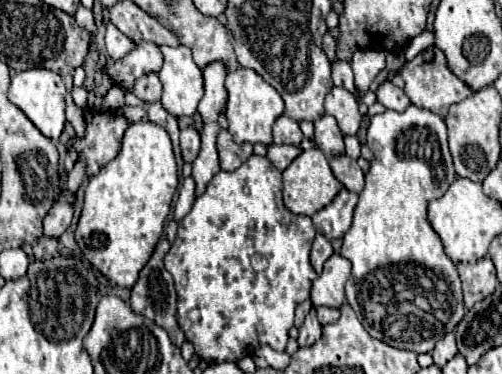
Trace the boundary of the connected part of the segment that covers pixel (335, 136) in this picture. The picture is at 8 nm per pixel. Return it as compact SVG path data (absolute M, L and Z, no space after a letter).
M323 115L319 121L315 121L315 143L325 153L327 159L333 159L345 153L343 133L339 131L337 121L331 115Z

